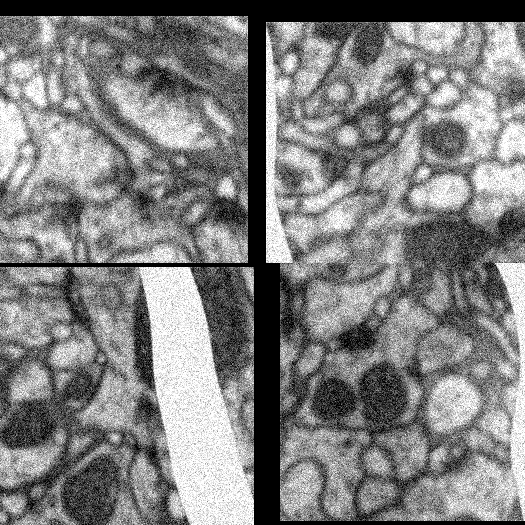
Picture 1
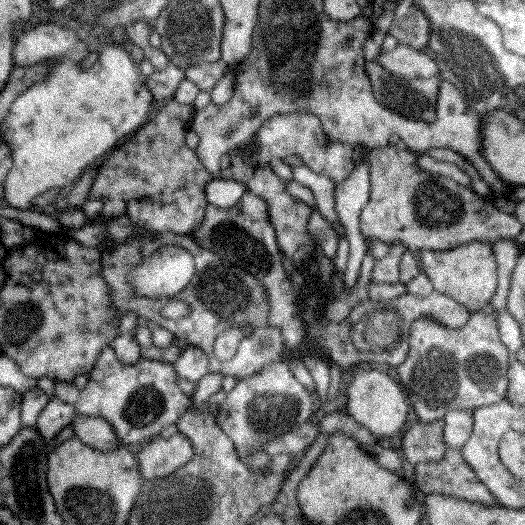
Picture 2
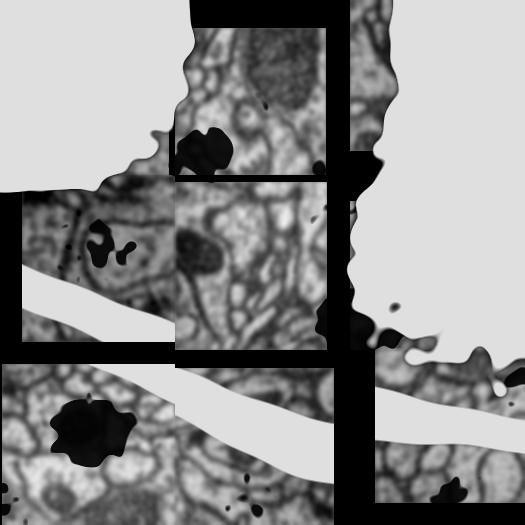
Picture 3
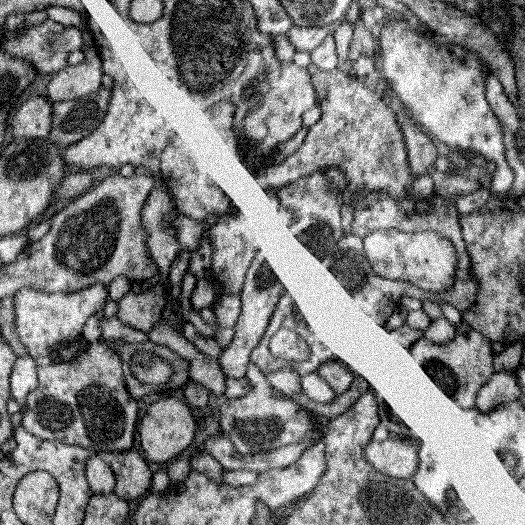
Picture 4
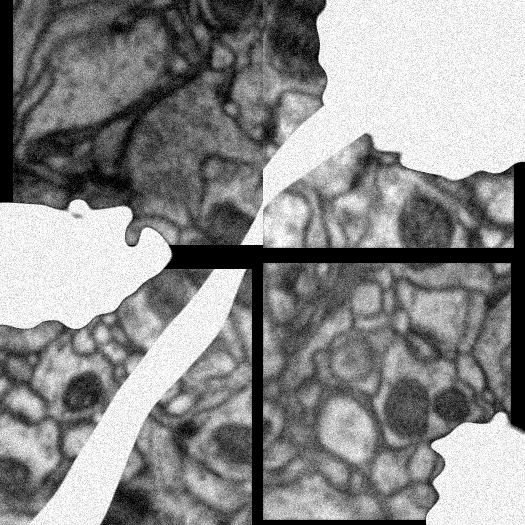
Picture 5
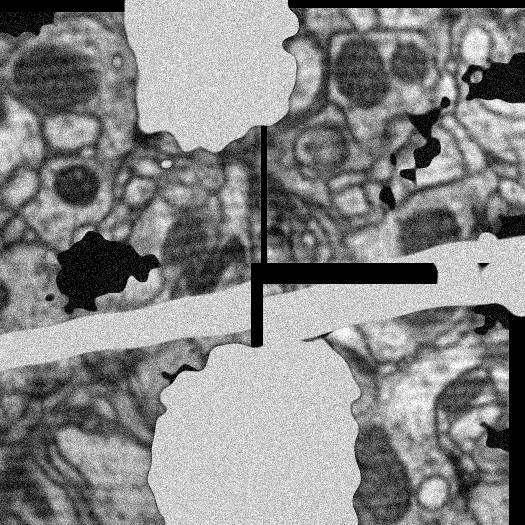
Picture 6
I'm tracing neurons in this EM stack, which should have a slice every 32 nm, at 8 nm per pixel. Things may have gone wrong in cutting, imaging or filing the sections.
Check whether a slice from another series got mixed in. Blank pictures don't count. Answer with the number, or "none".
none

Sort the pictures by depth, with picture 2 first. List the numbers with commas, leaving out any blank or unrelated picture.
2, 6, 5, 4, 3, 1

